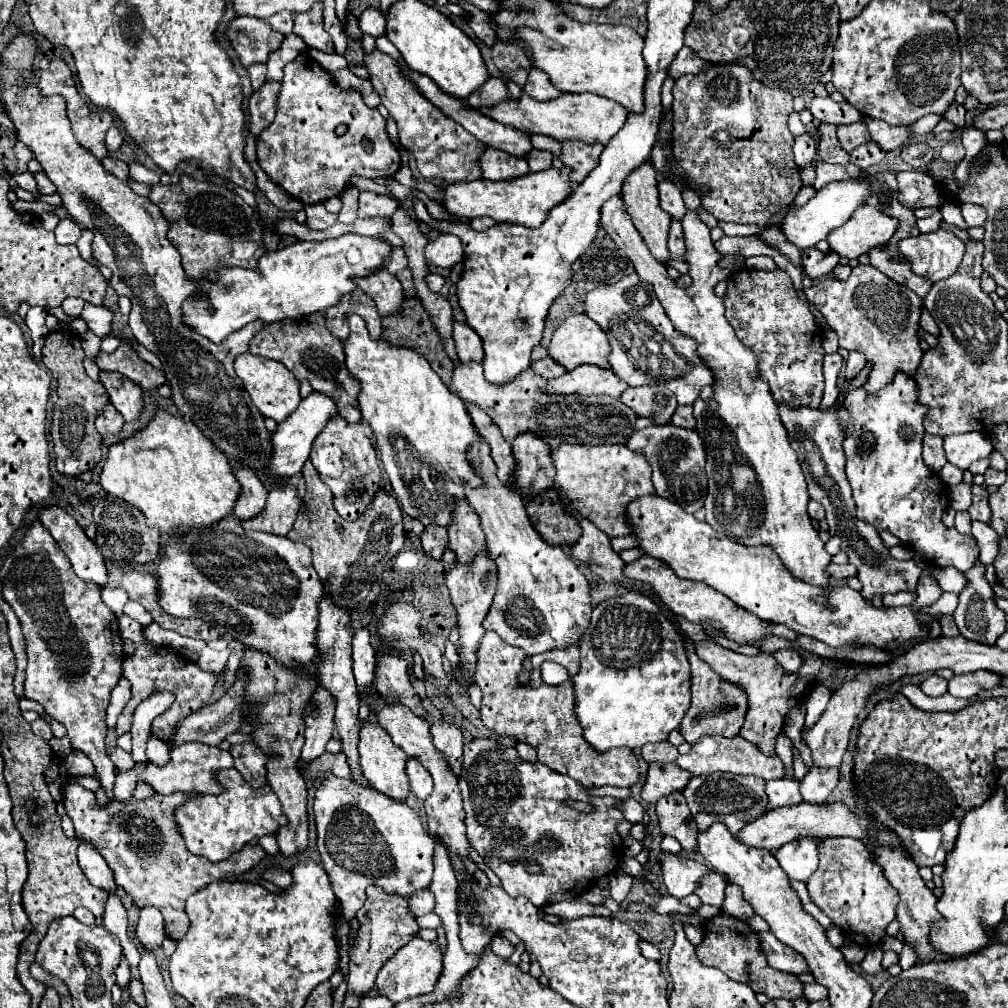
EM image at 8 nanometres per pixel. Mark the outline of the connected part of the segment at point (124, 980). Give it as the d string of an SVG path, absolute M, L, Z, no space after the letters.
M124 955L120 957L120 965L116 967L114 975L116 975L116 985L120 989L128 989L128 983L130 983L130 965L128 965L128 961L126 961Z

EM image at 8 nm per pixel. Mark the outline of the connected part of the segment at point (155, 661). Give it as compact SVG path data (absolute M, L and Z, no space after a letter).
M120 615L118 621L120 621L120 635L124 639L130 639L134 643L134 655L124 661L124 677L132 683L132 699L124 707L122 715L118 717L116 735L124 735L126 731L130 731L130 727L132 727L132 711L136 709L136 705L142 699L146 699L154 691L168 689L168 691L172 691L176 695L176 701L172 703L172 707L166 713L162 713L160 717L156 717L152 721L152 735L154 737L160 737L160 739L166 739L174 731L174 727L176 727L178 721L182 721L184 717L188 717L190 713L198 711L202 705L208 703L208 699L212 695L212 689L216 685L216 675L214 673L208 673L208 671L202 671L198 667L198 663L192 663L178 649L156 647L150 641L146 641L142 625L138 621L134 621L132 617Z

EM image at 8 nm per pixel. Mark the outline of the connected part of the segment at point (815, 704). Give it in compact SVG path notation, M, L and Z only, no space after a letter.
M816 685L812 689L812 693L808 695L808 701L806 701L806 709L808 709L808 713L806 713L806 725L804 725L806 731L810 727L814 727L814 723L820 719L820 715L824 713L824 709L828 705L830 695L832 695L830 689L824 687L824 685Z

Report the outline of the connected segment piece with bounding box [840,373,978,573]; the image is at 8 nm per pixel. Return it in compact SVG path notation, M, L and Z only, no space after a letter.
M896 373L892 385L880 389L878 393L868 395L862 387L858 387L858 389L854 389L854 391L850 391L850 393L846 395L846 403L844 403L844 407L840 409L840 421L844 423L844 427L846 427L846 431L848 431L848 437L844 439L846 479L848 479L850 487L852 487L852 499L854 499L854 503L856 503L856 515L858 515L858 519L862 519L864 523L876 525L878 531L890 531L892 535L899 538L902 544L908 545L910 549L922 551L922 553L928 557L928 563L930 563L930 565L934 565L934 567L956 567L958 571L966 573L966 571L972 567L972 563L976 563L976 559L978 559L978 545L976 545L976 539L974 539L972 535L962 535L962 533L958 533L956 529L948 529L948 527L942 523L942 513L944 513L946 507L948 507L948 489L946 489L946 485L940 481L940 477L938 477L936 473L932 473L932 471L924 465L924 461L922 461L922 435L924 435L924 425L922 425L922 421L924 421L924 415L926 415L926 407L924 407L924 405L918 405L918 403L916 403L916 397L918 397L916 381L914 381L914 379L908 379L904 373Z

